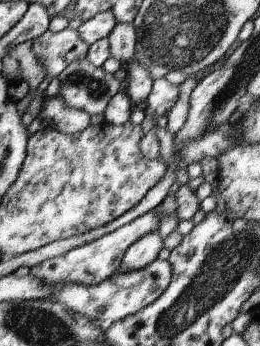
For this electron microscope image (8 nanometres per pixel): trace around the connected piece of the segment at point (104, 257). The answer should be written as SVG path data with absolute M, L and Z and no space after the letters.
M169 193L165 197L165 201L159 203L159 207L155 207L153 211L147 211L143 213L141 217L133 219L131 223L115 229L113 233L107 233L91 243L85 243L81 247L75 247L71 251L67 251L65 255L61 257L53 257L53 259L47 259L43 263L39 263L37 267L31 267L29 269L29 275L37 277L43 285L83 285L83 287L95 287L99 283L103 283L105 279L109 279L119 267L121 267L121 261L123 261L123 255L125 251L135 243L139 241L141 237L149 235L149 233L159 233L159 225L161 225L161 219L163 217L173 217L177 215L177 205L175 205L175 199L173 199L175 193Z

